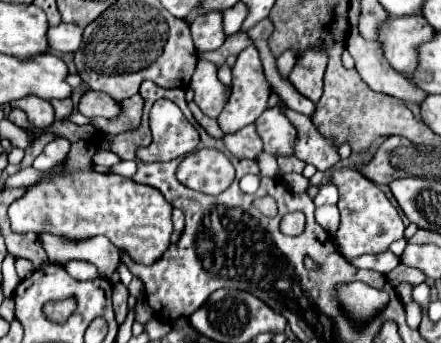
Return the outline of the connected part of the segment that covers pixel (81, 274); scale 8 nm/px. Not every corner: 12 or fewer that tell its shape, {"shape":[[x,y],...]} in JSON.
{"shape":[[88,261],[66,263],[68,271],[78,281],[98,277],[96,265]]}

